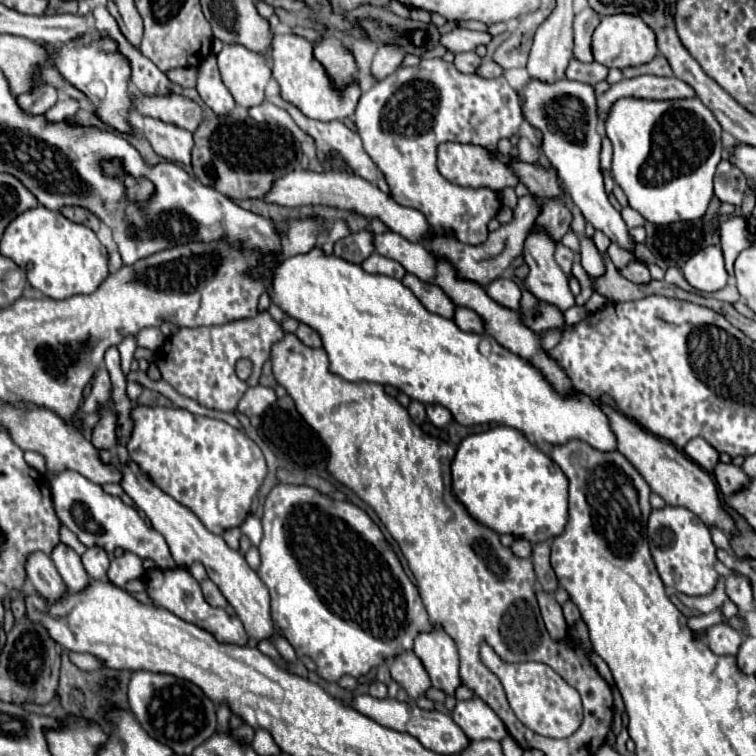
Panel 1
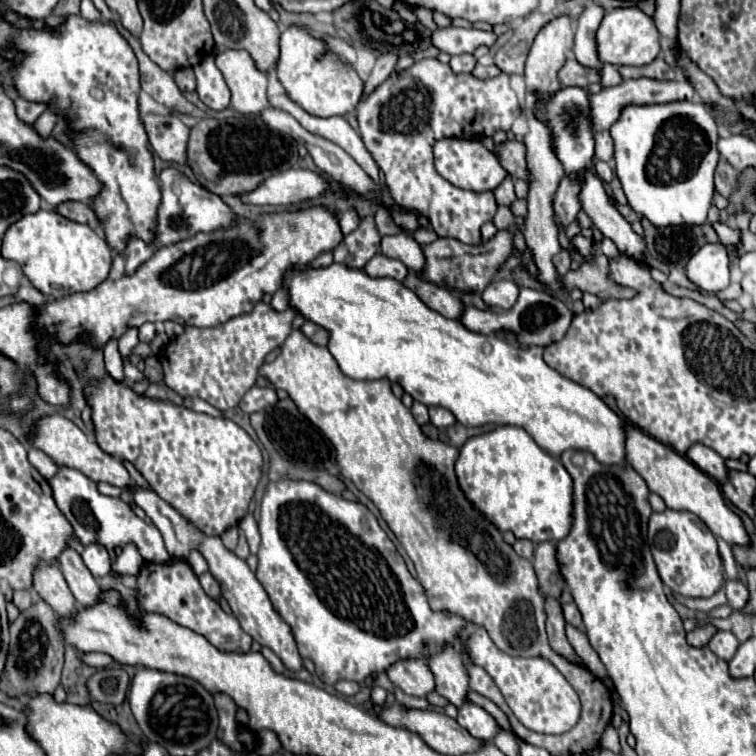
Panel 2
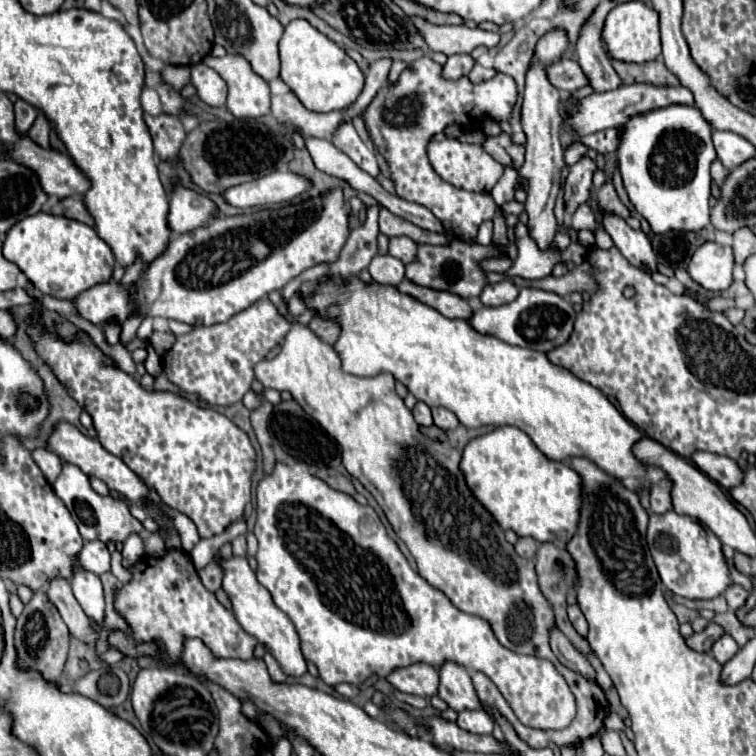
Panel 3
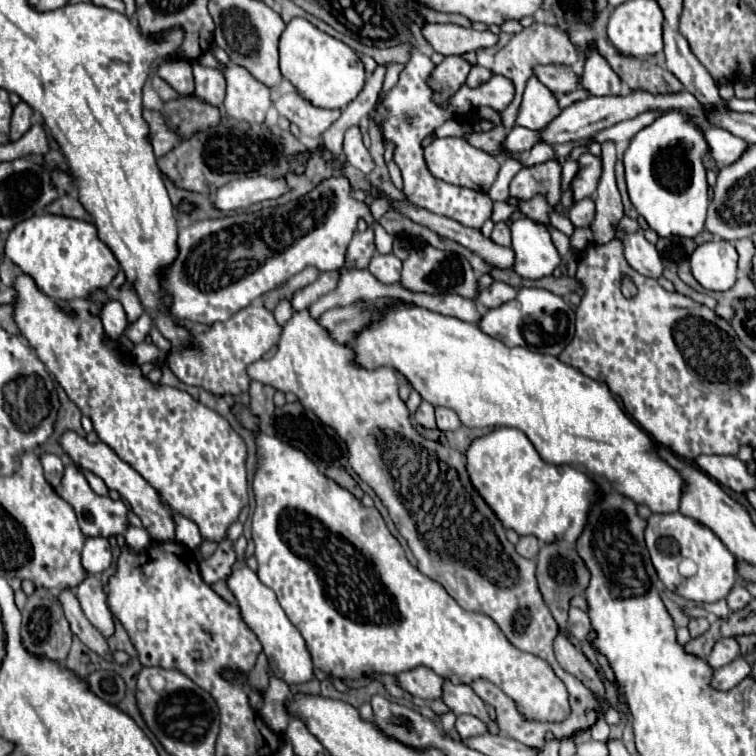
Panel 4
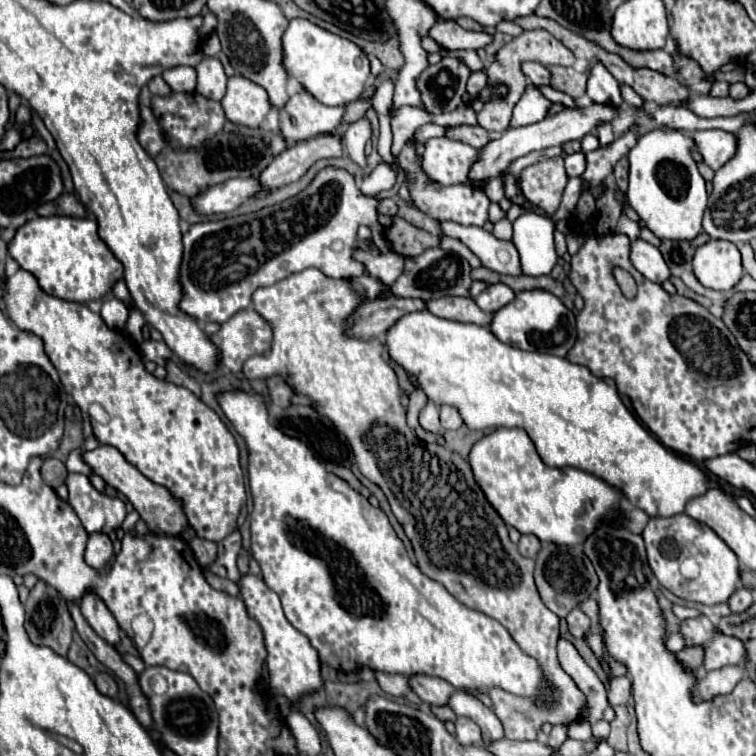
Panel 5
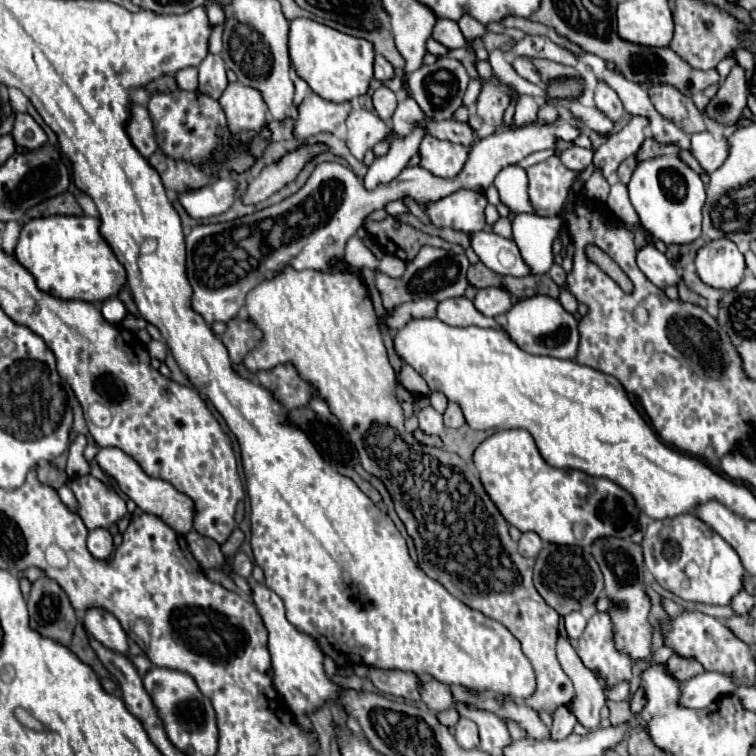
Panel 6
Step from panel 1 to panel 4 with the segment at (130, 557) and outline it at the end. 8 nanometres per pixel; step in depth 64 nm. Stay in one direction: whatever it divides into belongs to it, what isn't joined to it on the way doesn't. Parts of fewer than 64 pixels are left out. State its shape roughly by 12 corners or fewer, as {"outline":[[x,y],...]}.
{"outline":[[128,528],[128,546],[146,546],[150,536],[144,528]]}

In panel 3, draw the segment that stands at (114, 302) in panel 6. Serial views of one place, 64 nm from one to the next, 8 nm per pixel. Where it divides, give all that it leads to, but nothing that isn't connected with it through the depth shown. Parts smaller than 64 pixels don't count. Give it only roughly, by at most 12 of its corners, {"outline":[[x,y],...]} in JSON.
{"outline":[[114,320],[104,324],[110,344],[120,342],[120,324]]}

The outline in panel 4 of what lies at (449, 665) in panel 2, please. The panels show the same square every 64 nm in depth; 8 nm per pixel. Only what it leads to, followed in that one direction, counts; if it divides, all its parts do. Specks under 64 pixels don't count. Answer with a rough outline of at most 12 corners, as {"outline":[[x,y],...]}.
{"outline":[[444,682],[446,706],[456,716],[472,714],[500,732],[486,704],[466,684]]}

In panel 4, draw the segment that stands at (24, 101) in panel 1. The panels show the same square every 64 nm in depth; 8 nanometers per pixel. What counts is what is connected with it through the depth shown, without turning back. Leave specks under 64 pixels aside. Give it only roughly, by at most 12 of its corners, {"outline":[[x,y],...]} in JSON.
{"outline":[[20,102],[12,114],[10,142],[32,126],[32,108]]}

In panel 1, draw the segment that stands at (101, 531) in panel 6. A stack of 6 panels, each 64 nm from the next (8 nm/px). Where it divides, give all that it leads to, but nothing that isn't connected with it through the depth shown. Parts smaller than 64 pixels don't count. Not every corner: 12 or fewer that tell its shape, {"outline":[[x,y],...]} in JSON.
{"outline":[[92,546],[82,564],[92,580],[106,580],[110,566],[106,550]]}

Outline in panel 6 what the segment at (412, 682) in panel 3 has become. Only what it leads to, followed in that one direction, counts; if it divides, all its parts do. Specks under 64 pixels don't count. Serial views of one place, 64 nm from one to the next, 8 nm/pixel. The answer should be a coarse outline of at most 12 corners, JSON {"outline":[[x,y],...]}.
{"outline":[[438,680],[420,682],[420,696],[432,712],[454,706],[450,688]]}

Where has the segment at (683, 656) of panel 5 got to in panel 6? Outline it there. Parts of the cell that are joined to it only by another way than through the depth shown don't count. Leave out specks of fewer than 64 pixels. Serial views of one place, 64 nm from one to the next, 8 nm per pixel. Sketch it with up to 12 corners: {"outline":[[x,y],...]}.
{"outline":[[672,656],[666,672],[684,682],[704,668],[694,658]]}

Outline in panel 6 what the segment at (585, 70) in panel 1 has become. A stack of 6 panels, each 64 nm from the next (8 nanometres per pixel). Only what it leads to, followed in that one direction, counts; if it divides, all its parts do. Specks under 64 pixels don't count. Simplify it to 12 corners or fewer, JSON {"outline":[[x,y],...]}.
{"outline":[[510,58],[512,68],[532,84],[540,74],[528,58]]}

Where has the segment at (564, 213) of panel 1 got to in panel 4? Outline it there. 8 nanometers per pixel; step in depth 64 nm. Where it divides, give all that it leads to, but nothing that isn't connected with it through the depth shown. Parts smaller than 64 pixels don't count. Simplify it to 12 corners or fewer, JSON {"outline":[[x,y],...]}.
{"outline":[[590,152],[580,158],[572,180],[574,200],[594,196],[602,176],[602,158]]}

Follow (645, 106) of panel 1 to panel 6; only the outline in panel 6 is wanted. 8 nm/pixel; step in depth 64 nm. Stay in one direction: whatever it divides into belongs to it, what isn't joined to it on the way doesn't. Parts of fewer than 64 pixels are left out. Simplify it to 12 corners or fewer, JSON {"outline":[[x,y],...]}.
{"outline":[[676,146],[638,152],[628,184],[642,226],[664,244],[700,238],[700,176]]}

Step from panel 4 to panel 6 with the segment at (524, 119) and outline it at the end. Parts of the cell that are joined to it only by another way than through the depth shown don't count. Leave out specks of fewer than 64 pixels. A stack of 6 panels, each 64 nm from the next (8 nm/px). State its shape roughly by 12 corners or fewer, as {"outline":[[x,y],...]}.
{"outline":[[520,96],[514,124],[534,122],[538,104]]}

